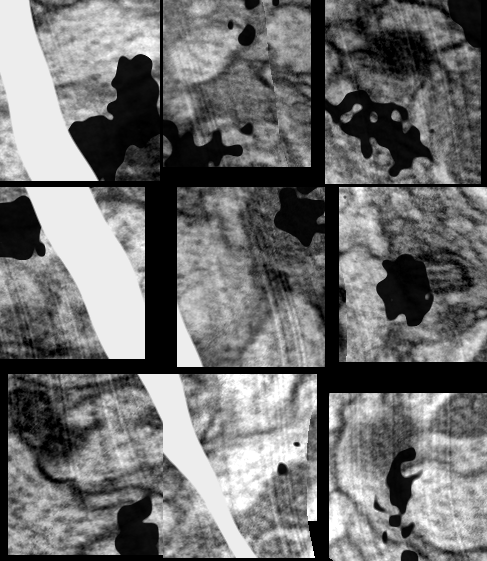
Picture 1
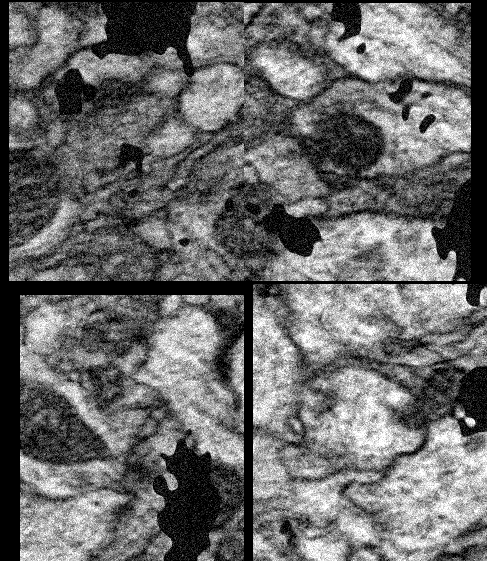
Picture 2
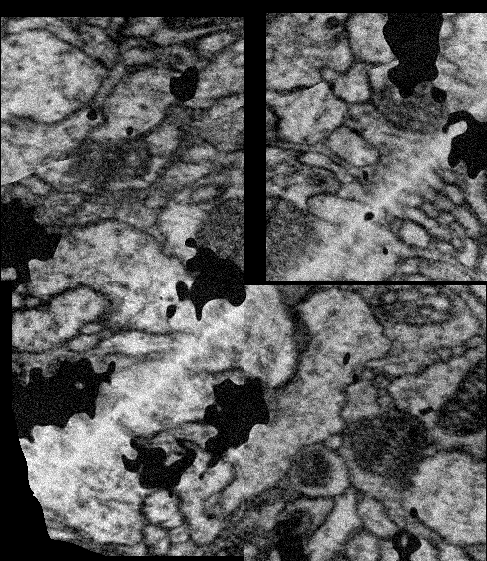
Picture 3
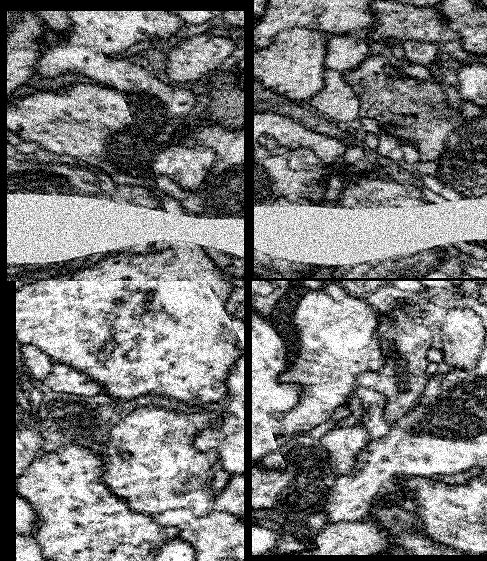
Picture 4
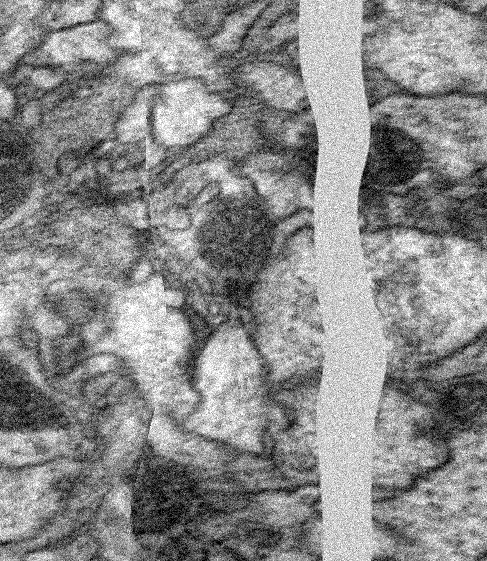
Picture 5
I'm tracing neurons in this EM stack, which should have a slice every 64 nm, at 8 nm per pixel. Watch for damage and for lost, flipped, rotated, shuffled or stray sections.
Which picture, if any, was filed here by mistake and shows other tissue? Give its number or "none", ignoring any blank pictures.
none

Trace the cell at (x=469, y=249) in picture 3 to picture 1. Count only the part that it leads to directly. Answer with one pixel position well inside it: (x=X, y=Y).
(x=461, y=225)

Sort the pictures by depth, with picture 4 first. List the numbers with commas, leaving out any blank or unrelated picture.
4, 5, 2, 1, 3

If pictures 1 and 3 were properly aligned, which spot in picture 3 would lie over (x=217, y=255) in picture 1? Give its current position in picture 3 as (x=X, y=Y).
(x=177, y=274)

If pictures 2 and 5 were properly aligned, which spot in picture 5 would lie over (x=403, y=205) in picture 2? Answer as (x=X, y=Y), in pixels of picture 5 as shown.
(x=435, y=220)

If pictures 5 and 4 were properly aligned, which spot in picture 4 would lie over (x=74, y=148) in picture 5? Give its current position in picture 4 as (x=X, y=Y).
(x=400, y=125)

